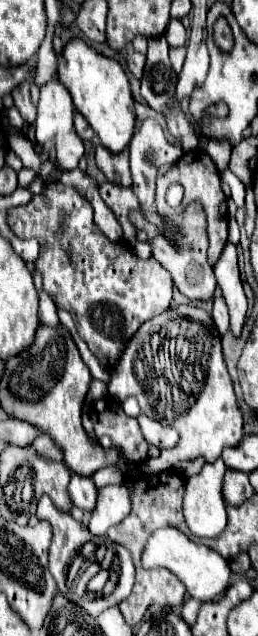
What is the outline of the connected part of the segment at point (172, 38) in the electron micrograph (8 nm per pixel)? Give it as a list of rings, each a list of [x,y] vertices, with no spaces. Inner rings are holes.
[[[171,19],[169,27],[167,27],[167,33],[165,33],[165,39],[171,47],[185,47],[187,45],[187,29],[183,27],[181,21]]]

